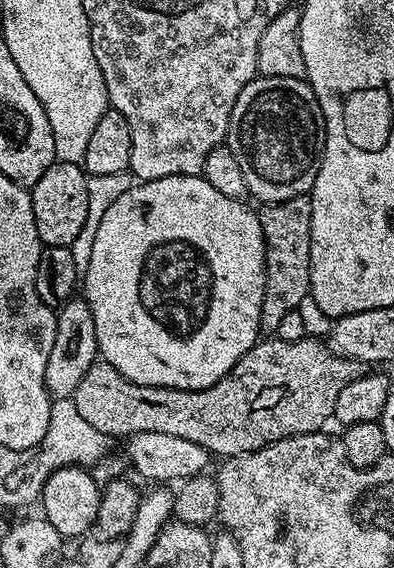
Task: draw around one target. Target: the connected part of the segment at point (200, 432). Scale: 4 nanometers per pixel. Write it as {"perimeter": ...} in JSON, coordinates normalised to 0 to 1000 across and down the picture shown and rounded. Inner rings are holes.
{"perimeter":[[[668,595],[571,665],[520,687],[358,680],[307,660],[284,641],[244,637],[216,651],[185,702],[195,729],[274,771],[360,761],[439,764],[520,785],[538,805],[574,806],[650,796],[736,768],[812,759],[820,745],[848,734],[855,694],[921,660],[919,636],[860,627],[817,597],[723,602]]]}

